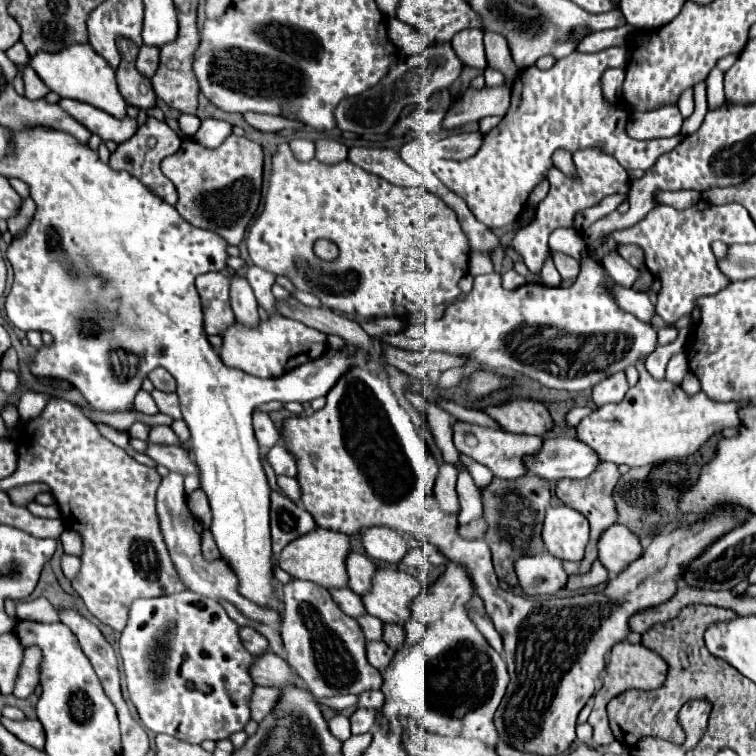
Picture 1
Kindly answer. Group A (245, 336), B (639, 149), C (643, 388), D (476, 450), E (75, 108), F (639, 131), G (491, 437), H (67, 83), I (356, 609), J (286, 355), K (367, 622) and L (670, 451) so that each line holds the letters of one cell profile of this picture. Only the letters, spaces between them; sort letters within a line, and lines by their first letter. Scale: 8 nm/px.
A J
B
C L
D G
E
F
H
I
K

